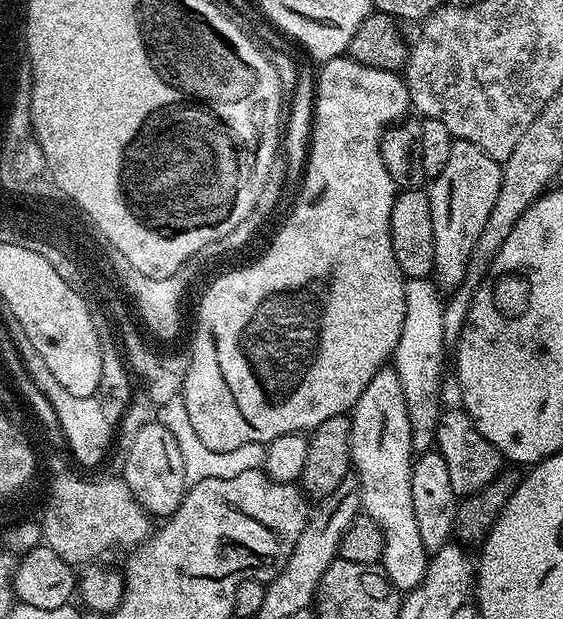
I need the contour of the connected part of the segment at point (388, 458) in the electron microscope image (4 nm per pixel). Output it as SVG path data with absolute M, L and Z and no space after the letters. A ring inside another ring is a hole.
M391 365L383 366L374 380L366 384L366 392L358 396L350 417L351 469L360 480L360 505L363 513L369 514L374 524L382 528L384 537L379 565L397 590L410 591L422 584L430 555L422 544L422 536L418 536L414 496L410 496L414 451L407 400Z

